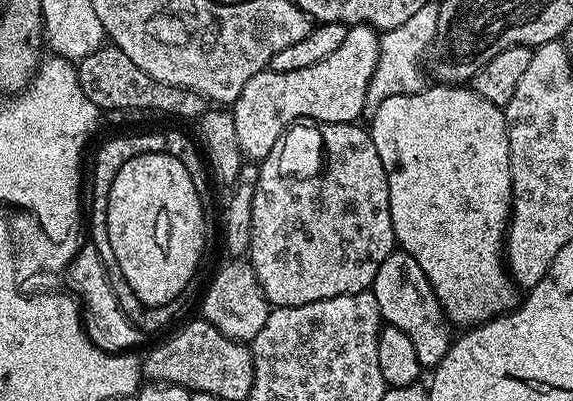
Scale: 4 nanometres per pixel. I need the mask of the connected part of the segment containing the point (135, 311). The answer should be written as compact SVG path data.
M151 133L146 135L121 135L118 139L109 139L97 151L97 156L93 159L93 208L87 211L87 227L93 230L91 235L92 243L97 246L99 253L103 257L103 265L109 263L107 271L107 281L111 281L111 289L115 293L115 297L121 295L119 305L123 309L123 313L134 323L140 331L146 333L161 333L165 329L161 325L163 323L168 328L170 325L165 322L168 319L173 323L173 307L169 307L169 311L154 311L152 307L148 311L141 311L141 307L145 304L139 301L139 297L135 297L135 293L131 289L131 285L127 285L127 277L123 277L123 269L119 269L119 261L115 261L115 253L111 253L111 241L105 243L105 232L107 231L107 205L109 204L109 194L111 193L111 185L115 181L115 173L119 173L119 169L127 161L131 161L131 157L139 157L139 149L145 149L149 145L151 148Z

